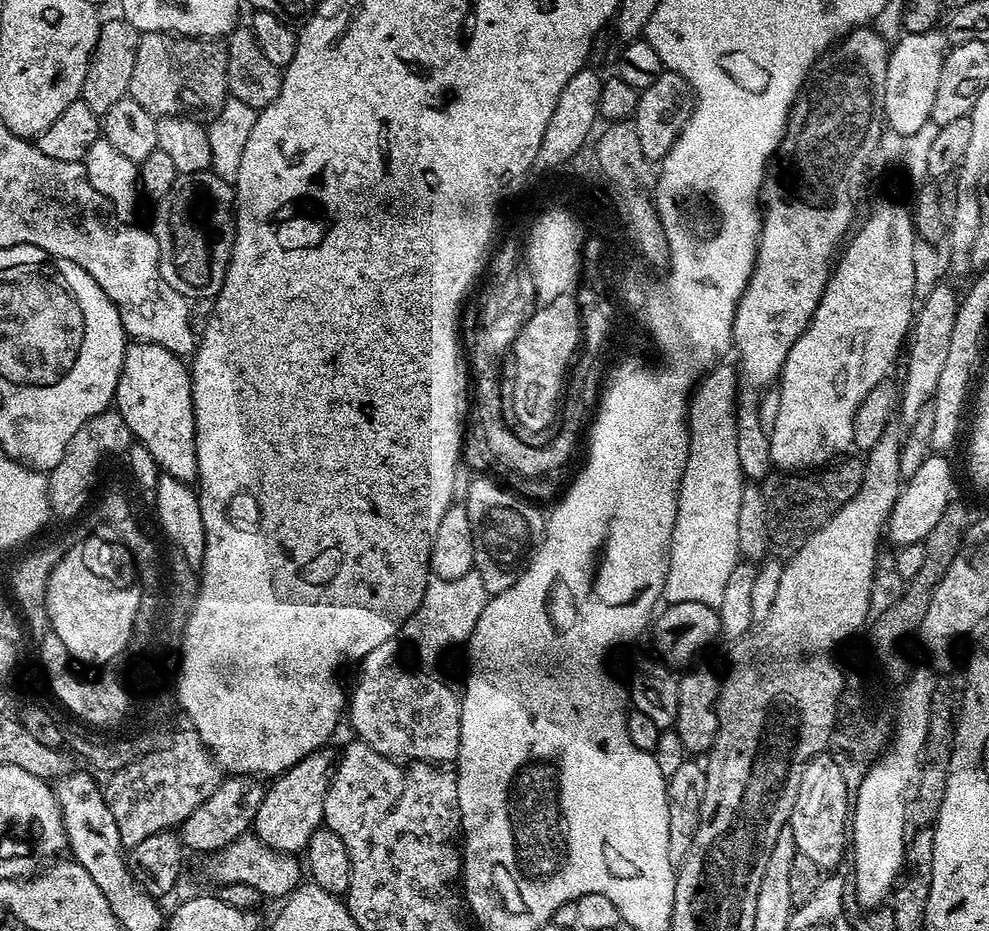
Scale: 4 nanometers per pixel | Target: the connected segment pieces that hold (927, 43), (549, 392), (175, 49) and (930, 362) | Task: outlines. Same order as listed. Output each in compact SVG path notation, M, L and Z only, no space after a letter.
M940 30L904 32L891 45L884 83L884 118L887 127L897 134L920 134L932 118L934 94L938 91L938 77L942 75L944 54L950 45Z
M571 291L552 302L540 304L522 326L510 351L514 354L517 367L514 377L514 412L518 424L526 431L538 432L553 427L558 416L558 405L566 388L570 365L576 356L576 348L578 352L581 344L579 308Z
M170 32L143 33L134 54L128 95L157 118L207 117L219 112L224 101L229 99L227 61L227 47L219 39L174 36Z
M941 282L930 290L930 294L917 307L912 321L912 330L906 341L906 358L908 365L904 368L904 385L898 388L898 416L904 419L905 425L912 424L918 418L918 410L931 405L938 390L938 377L942 374L944 363L950 347L950 333L954 331L954 318L958 292L947 282Z

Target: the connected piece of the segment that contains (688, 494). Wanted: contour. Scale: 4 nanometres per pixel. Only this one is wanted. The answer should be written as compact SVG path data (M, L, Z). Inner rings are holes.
M728 362L715 365L697 383L688 406L688 457L680 479L680 495L676 498L676 525L668 549L669 581L685 580L684 589L678 593L686 602L707 601L712 580L708 572L726 574L738 562L738 506L742 504L742 490L746 483L744 471L738 466L738 438L736 437L736 407L738 405L738 372Z

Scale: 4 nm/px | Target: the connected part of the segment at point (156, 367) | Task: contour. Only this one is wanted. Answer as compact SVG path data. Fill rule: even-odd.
M137 340L124 349L122 370L116 387L115 411L122 414L135 443L146 446L166 476L192 484L198 474L196 427L189 365L164 346Z

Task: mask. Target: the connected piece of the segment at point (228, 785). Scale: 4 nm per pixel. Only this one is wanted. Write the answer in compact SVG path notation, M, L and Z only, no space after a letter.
M229 775L221 779L218 790L214 790L214 794L210 794L210 798L206 798L206 802L202 802L202 806L198 806L198 810L194 810L194 814L190 814L190 818L179 825L180 843L189 853L221 852L226 846L230 846L230 842L245 835L253 827L258 806L262 806L264 801L265 791L265 785L256 778Z

